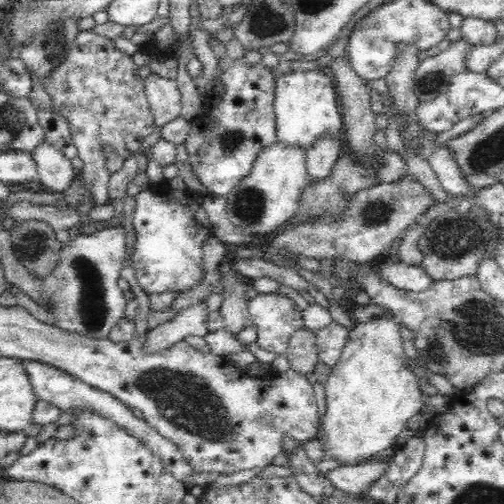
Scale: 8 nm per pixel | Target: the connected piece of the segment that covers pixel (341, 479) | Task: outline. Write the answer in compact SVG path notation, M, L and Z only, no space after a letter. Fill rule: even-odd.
M388 462L363 465L342 464L338 468L330 468L328 472L322 472L322 479L343 494L354 493L362 486L366 486L370 480L376 480L384 472L386 464Z

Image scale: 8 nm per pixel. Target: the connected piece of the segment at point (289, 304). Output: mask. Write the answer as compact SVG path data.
M264 292L258 293L250 299L247 306L247 314L256 326L256 342L262 349L284 355L290 335L301 328L300 307L284 293Z

